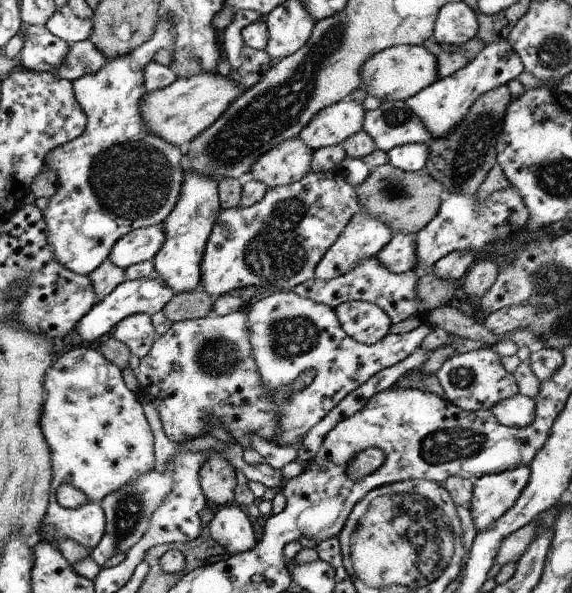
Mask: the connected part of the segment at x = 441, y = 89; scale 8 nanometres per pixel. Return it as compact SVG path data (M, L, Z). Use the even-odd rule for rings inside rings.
M503 39L487 44L465 68L458 70L450 77L440 78L414 97L407 99L405 103L413 111L414 116L423 121L425 129L433 135L433 138L447 137L457 125L460 125L463 117L469 113L471 105L483 93L487 93L499 85L508 85L523 71L521 57L515 52L511 43Z

